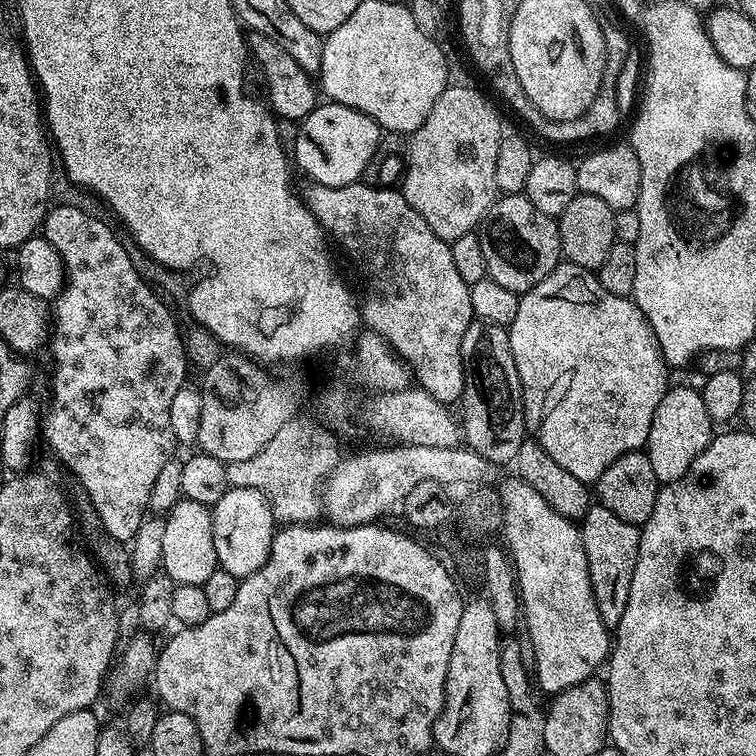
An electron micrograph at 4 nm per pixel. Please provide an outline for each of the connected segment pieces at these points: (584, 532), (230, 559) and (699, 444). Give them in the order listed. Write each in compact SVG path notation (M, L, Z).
M596 502L584 513L579 529L586 550L586 562L590 566L598 612L602 614L604 625L614 630L622 618L622 613L626 611L626 602L630 598L630 582L634 579L634 566L638 562L640 528L623 521L604 504Z
M229 487L211 509L217 565L238 578L254 574L266 562L272 549L272 538L278 531L267 498L256 489Z
M669 387L664 393L658 410L654 410L654 422L650 422L650 434L646 453L654 475L661 485L682 478L690 470L694 458L705 452L712 442L714 421L706 410L706 402L699 391L692 388Z

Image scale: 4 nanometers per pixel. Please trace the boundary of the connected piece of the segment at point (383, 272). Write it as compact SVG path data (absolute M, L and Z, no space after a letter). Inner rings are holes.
M357 182L337 188L312 184L309 189L308 196L306 192L308 208L324 227L325 233L335 243L337 240L360 263L368 279L368 297L362 300L363 323L407 361L419 387L443 404L455 405L455 400L457 403L464 394L462 338L466 338L466 330L474 317L470 306L470 285L462 282L462 274L458 274L451 243L438 238L438 234L430 230L426 218L422 218L422 214L406 202L403 191L395 187L375 188Z

